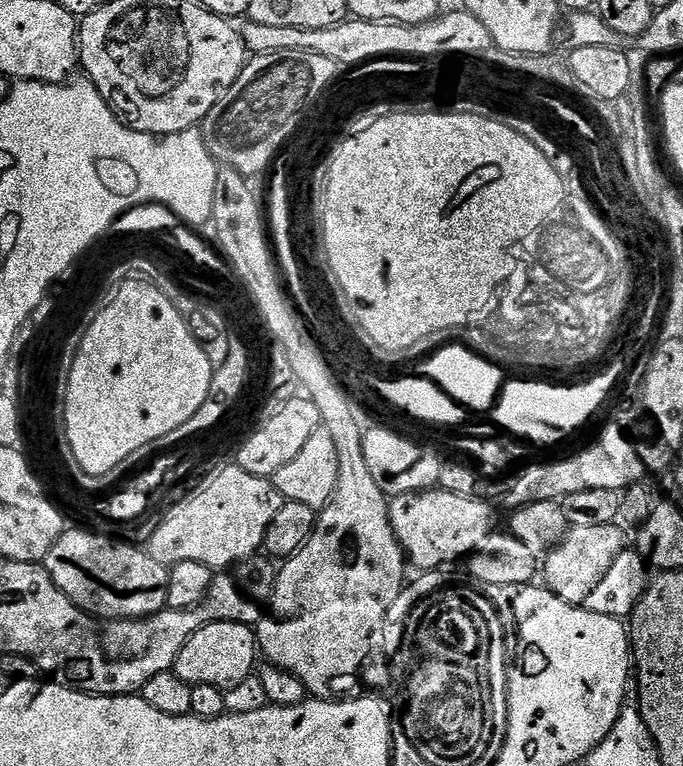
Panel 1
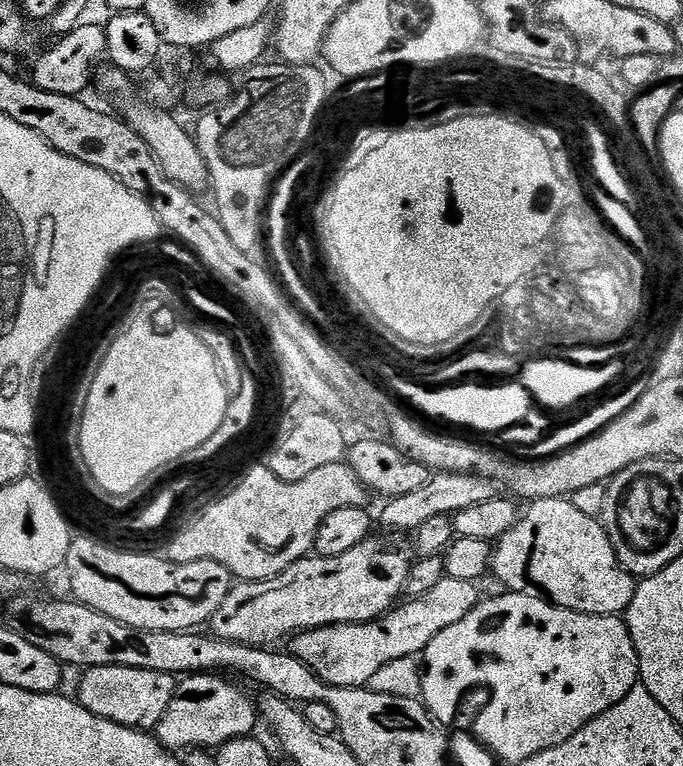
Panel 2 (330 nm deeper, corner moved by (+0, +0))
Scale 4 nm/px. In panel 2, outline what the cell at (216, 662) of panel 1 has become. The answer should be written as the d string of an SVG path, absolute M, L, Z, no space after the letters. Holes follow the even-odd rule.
M188 674L183 677L177 683L176 693L174 694L174 698L170 698L170 707L166 709L166 714L162 718L162 722L158 722L158 726L154 730L154 735L157 740L160 741L161 744L164 745L165 748L169 750L187 750L190 748L207 748L209 750L218 750L222 747L226 742L230 742L231 740L237 740L238 738L242 738L243 736L252 736L255 733L256 728L256 720L258 724L258 708L254 703L252 704L252 700L247 696L246 693L243 692L242 689L239 688L236 684L231 684L231 679L225 678L220 674Z

